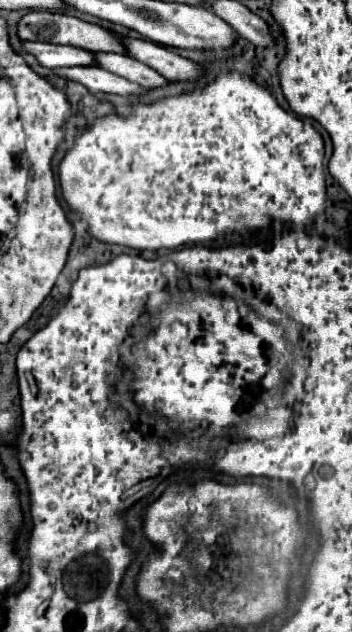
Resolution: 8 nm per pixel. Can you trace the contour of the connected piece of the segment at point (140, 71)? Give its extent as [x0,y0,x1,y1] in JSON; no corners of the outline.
[95,53,169,89]

